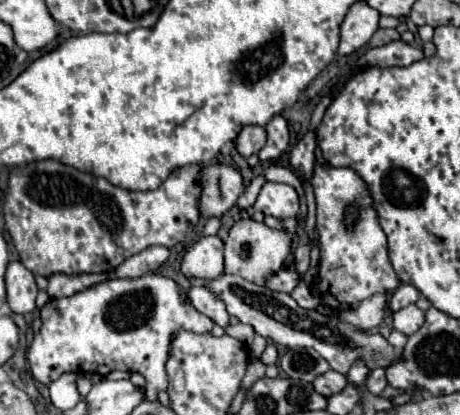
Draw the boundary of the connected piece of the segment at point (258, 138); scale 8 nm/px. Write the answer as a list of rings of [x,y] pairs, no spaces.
[[[244,126],[236,138],[236,148],[244,158],[258,154],[264,144],[266,144],[266,130],[262,126]]]

